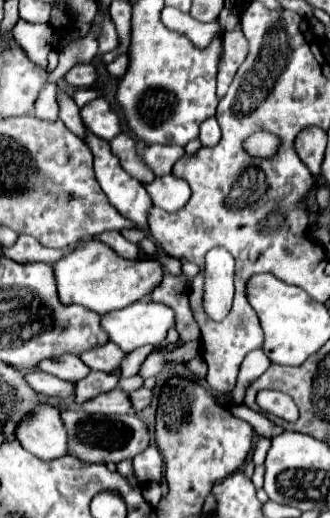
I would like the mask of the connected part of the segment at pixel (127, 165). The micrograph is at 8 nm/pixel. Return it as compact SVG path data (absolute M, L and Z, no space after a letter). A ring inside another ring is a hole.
M120 133L116 135L112 141L110 141L110 151L112 155L116 155L120 159L120 165L122 169L142 181L142 183L150 183L154 181L154 173L150 173L150 169L146 169L146 165L142 165L142 161L138 161L138 155L136 155L136 141L128 135L128 133Z

